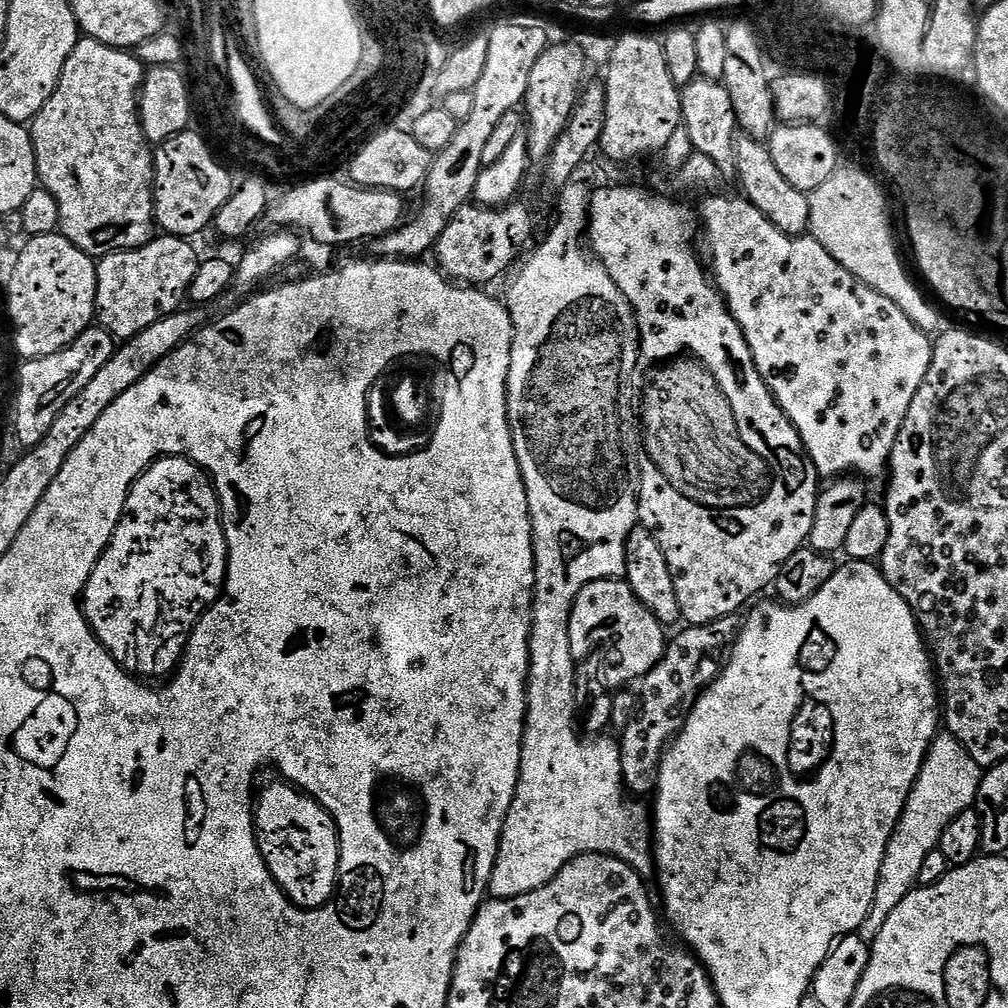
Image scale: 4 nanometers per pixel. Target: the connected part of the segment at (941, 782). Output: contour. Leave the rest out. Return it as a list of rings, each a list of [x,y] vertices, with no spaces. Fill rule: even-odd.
[[[951,734],[937,735],[932,741],[902,818],[886,846],[872,909],[858,933],[864,940],[876,940],[886,918],[894,914],[894,906],[898,906],[898,902],[902,902],[902,898],[906,898],[917,887],[916,879],[918,870],[922,870],[922,858],[937,851],[942,830],[946,830],[946,826],[950,826],[950,822],[954,822],[958,814],[975,805],[981,775],[982,770],[976,765],[974,758],[966,754],[966,750]]]

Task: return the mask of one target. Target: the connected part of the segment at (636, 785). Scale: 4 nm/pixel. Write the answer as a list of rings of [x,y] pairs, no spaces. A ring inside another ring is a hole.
[[[724,616],[712,624],[684,626],[680,630],[673,640],[671,637],[667,641],[661,660],[639,681],[638,707],[618,740],[624,786],[629,793],[637,792],[644,796],[655,789],[660,759],[680,733],[688,711],[696,705],[696,699],[719,676],[726,646],[736,643],[738,620],[736,616]]]

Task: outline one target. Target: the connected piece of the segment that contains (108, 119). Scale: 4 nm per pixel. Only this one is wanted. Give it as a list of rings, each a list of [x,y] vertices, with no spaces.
[[[81,38],[74,46],[70,58],[66,58],[66,66],[62,70],[54,94],[46,102],[46,106],[42,106],[42,110],[30,124],[32,145],[36,155],[36,174],[39,183],[50,194],[54,194],[54,202],[58,202],[59,231],[71,244],[78,246],[93,258],[108,256],[111,252],[126,252],[129,248],[140,248],[154,236],[154,152],[150,147],[148,137],[144,135],[144,128],[140,124],[138,107],[140,89],[144,83],[145,75],[145,65],[141,64],[139,58],[131,51],[112,48],[109,44],[103,44],[91,38]]]

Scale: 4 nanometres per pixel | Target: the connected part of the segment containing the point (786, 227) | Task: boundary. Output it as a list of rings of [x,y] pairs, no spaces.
[[[741,135],[736,142],[736,174],[744,187],[743,195],[758,209],[768,221],[787,236],[803,236],[809,231],[808,227],[808,198],[809,193],[800,192],[786,178],[782,178],[782,170],[774,166],[774,158],[769,147],[762,142],[752,140],[747,135]]]

